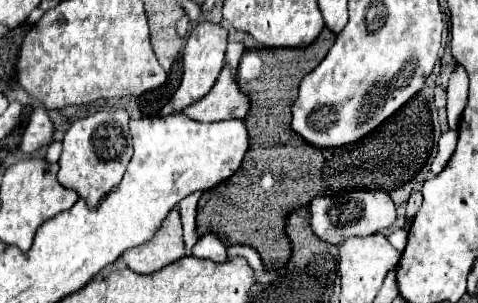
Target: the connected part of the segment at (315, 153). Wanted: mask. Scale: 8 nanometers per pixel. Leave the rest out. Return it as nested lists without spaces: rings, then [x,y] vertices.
[[[324,28],[320,36],[306,48],[262,48],[254,50],[262,62],[262,70],[258,72],[256,80],[244,80],[244,92],[250,94],[250,112],[246,116],[246,126],[250,128],[250,150],[236,174],[232,174],[226,182],[206,190],[198,202],[198,234],[208,230],[216,232],[228,246],[230,244],[248,244],[254,246],[266,266],[278,268],[286,266],[292,254],[292,244],[286,238],[286,218],[296,210],[296,206],[308,206],[316,196],[336,196],[344,190],[384,190],[392,192],[406,182],[410,182],[434,154],[440,138],[440,124],[436,112],[430,108],[430,102],[416,94],[410,102],[406,102],[396,114],[384,120],[374,132],[364,136],[362,140],[354,142],[346,148],[316,148],[304,142],[300,134],[290,130],[290,106],[298,96],[300,80],[310,74],[322,60],[324,54],[332,48],[336,34],[330,28]]]

